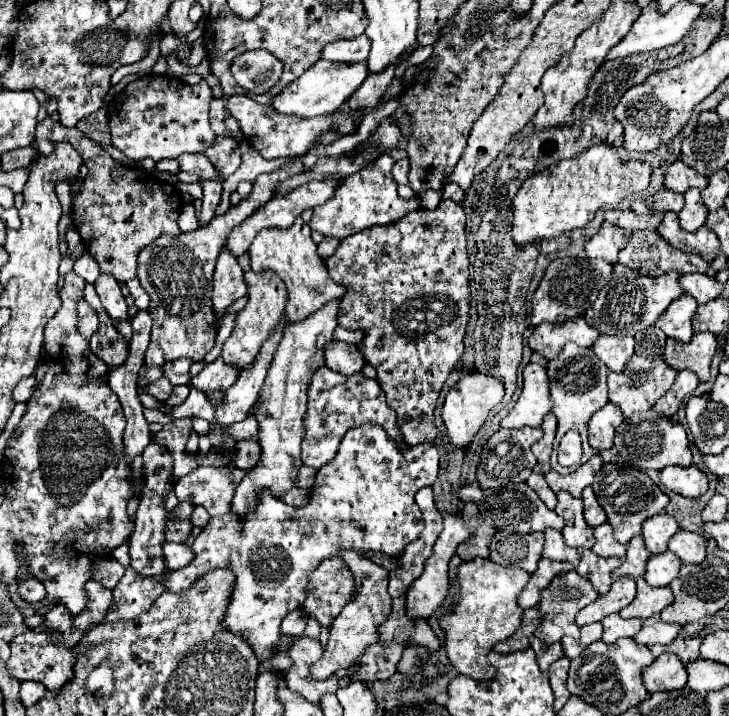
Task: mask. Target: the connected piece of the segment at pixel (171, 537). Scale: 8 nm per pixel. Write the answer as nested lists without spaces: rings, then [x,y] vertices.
[[[168,518],[166,520],[166,542],[186,542],[192,532],[190,518]]]

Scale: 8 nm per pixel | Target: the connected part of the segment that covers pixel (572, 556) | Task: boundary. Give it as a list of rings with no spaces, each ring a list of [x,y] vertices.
[[[548,528],[548,530],[544,530],[544,534],[546,534],[544,558],[548,558],[548,560],[568,560],[568,562],[578,564],[578,560],[580,560],[580,552],[564,544],[562,532]]]

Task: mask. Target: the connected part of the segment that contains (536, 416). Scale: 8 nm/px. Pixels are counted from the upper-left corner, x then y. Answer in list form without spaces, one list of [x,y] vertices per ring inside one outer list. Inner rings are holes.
[[[530,362],[524,368],[524,388],[512,408],[512,412],[502,418],[502,428],[524,428],[540,426],[542,418],[552,410],[550,400],[550,378],[544,364]]]

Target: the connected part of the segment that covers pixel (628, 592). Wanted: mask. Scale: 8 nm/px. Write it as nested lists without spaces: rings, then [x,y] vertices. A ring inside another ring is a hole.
[[[618,578],[610,592],[604,596],[598,596],[596,602],[588,604],[586,608],[582,608],[576,616],[576,624],[578,626],[586,626],[592,622],[600,622],[602,618],[606,618],[608,614],[620,612],[624,606],[628,606],[636,596],[636,580],[632,578]]]

